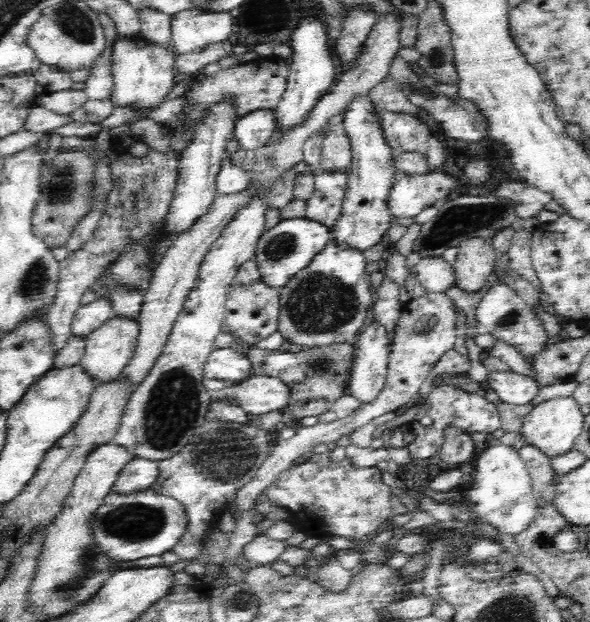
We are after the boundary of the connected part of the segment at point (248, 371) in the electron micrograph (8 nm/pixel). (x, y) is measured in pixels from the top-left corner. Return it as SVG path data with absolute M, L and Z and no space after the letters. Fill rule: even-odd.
M214 348L207 357L203 369L205 378L219 378L233 383L242 381L252 374L251 361L232 348Z

